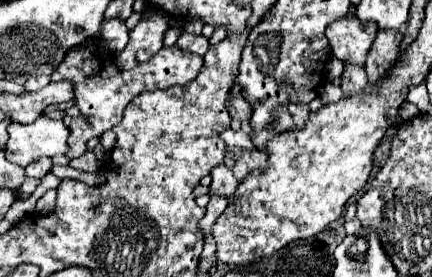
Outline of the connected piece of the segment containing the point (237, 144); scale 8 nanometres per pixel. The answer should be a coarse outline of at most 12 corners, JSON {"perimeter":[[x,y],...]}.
{"perimeter":[[226,129],[220,133],[232,149],[254,149],[250,135]]}

